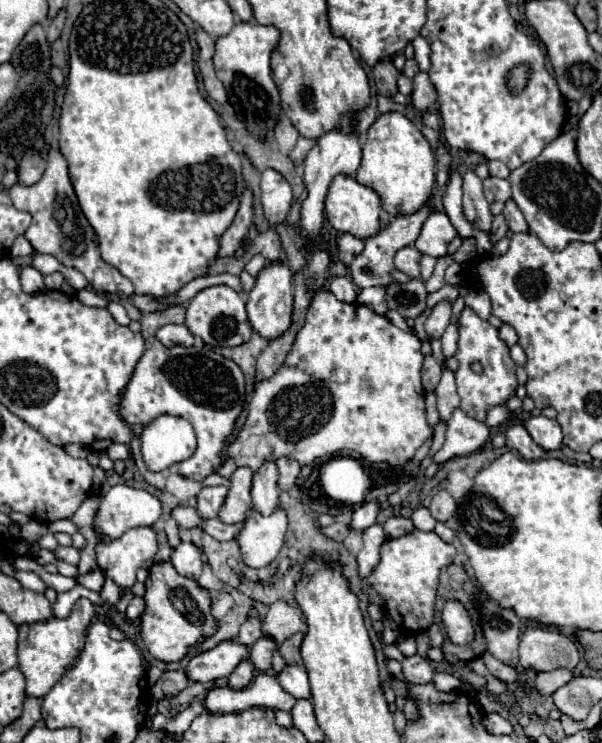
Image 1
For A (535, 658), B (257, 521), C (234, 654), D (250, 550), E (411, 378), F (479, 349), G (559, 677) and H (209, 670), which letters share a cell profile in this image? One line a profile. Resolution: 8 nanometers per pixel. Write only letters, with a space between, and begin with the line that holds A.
A
B D
C H
E
F
G

